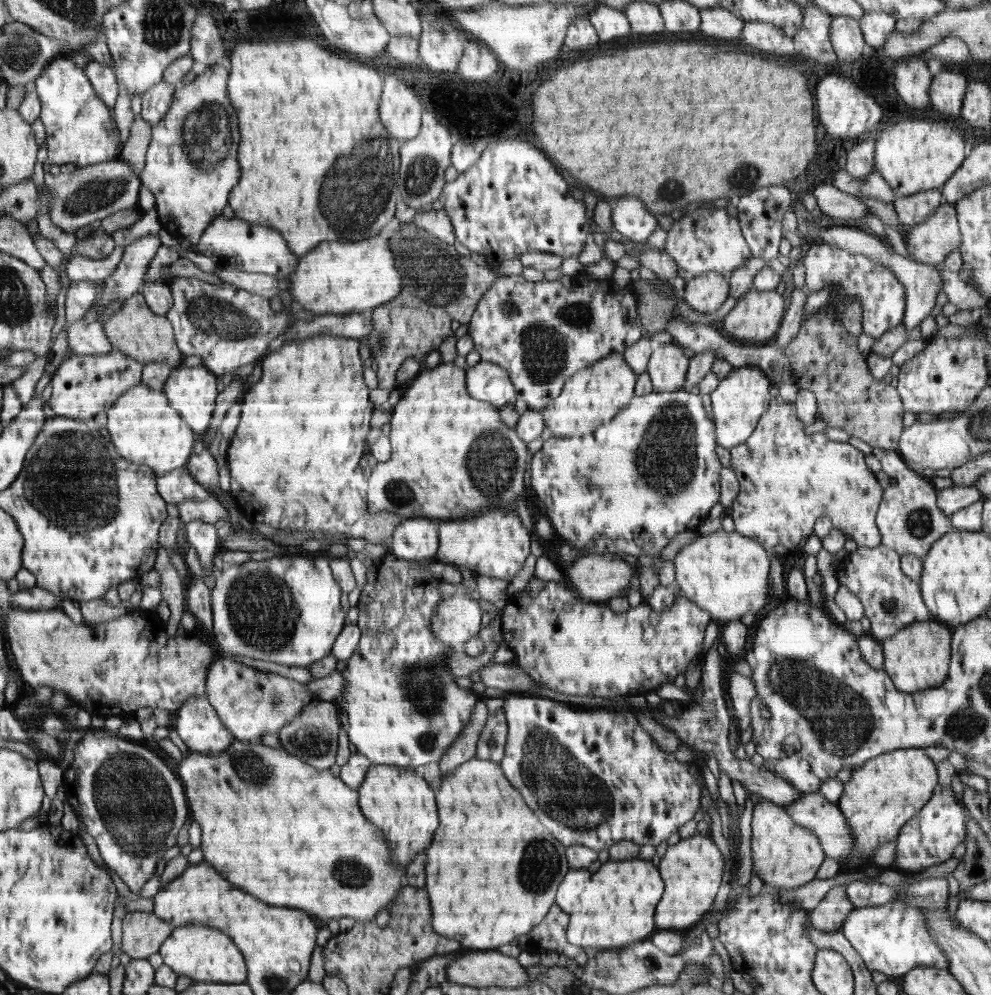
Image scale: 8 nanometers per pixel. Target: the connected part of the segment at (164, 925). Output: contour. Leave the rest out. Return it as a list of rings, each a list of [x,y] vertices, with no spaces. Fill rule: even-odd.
[[[153,911],[126,913],[122,923],[123,951],[134,958],[148,958],[158,953],[162,943],[172,934],[174,926],[156,916]]]

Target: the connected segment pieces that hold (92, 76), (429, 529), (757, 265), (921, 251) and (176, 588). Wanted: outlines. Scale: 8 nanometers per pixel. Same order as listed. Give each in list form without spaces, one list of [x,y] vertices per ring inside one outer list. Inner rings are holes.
[[[96,61],[88,63],[85,68],[86,77],[93,82],[97,95],[111,112],[110,118],[112,118],[114,130],[120,132],[118,123],[116,123],[116,117],[114,117],[113,114],[114,104],[116,104],[118,100],[117,76],[114,76],[114,72],[112,72],[110,67],[102,66],[102,64]]]
[[[404,518],[394,529],[390,552],[402,560],[422,561],[438,550],[438,519]]]
[[[750,257],[744,264],[741,264],[736,270],[733,270],[728,279],[730,281],[730,297],[742,296],[744,293],[752,290],[755,274],[760,272],[765,266],[773,268],[781,275],[786,267],[777,259],[767,261],[758,257]]]
[[[943,203],[928,220],[907,227],[903,235],[906,250],[918,263],[943,263],[950,252],[959,250],[961,243],[955,206]]]
[[[158,546],[158,560],[155,563],[155,570],[160,573],[160,590],[162,599],[168,604],[171,616],[165,623],[165,631],[168,637],[175,637],[179,628],[180,618],[184,616],[185,599],[182,581],[178,577],[178,571],[170,563],[169,551]]]

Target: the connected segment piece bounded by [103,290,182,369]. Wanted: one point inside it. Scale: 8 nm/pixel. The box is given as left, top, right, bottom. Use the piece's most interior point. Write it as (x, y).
(136, 330)

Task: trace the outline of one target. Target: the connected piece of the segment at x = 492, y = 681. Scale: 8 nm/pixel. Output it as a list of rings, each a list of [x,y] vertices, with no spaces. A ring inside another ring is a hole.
[[[494,663],[478,671],[477,677],[488,688],[500,688],[504,691],[523,692],[530,690],[538,684],[518,666],[509,666],[505,663]]]

